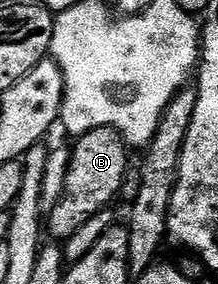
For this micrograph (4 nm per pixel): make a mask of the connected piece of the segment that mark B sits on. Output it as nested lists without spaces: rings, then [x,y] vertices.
[[[97,127],[87,131],[85,135],[77,136],[75,146],[70,152],[70,168],[67,171],[67,181],[63,195],[54,207],[48,211],[48,235],[54,241],[65,241],[84,225],[96,213],[107,210],[110,202],[119,198],[121,181],[128,158],[128,148],[121,133],[111,127]]]

